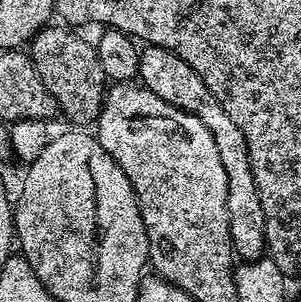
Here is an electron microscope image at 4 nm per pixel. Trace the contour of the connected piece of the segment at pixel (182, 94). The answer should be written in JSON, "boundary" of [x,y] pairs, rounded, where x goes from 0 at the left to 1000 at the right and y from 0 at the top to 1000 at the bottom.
{"boundary":[[[485,146],[468,162],[462,235],[465,278],[528,315],[555,341],[648,381],[701,450],[714,457],[714,487],[728,487],[728,526],[741,540],[741,566],[754,566],[754,699],[767,752],[767,805],[774,834],[804,868],[847,864],[884,834],[880,755],[874,752],[874,699],[860,672],[860,632],[847,619],[847,593],[834,579],[834,526],[821,513],[821,460],[807,460],[807,434],[781,421],[781,404],[754,384],[754,368],[728,354],[714,315],[688,301],[688,275],[595,195],[568,169],[525,149]]]}

